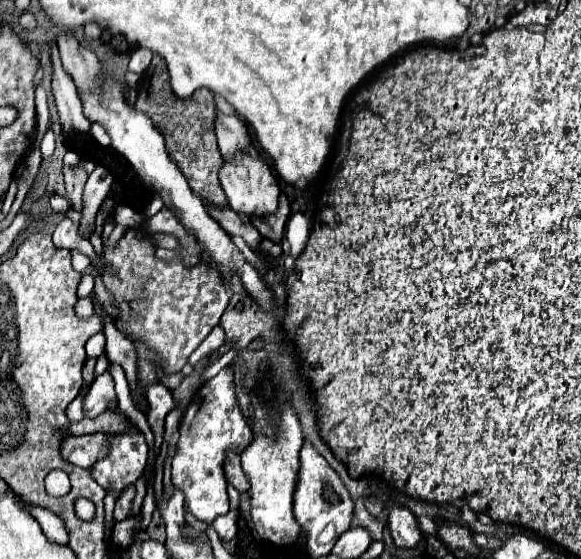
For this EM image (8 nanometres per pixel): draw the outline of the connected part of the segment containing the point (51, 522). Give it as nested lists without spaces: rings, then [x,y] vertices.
[[[29,507],[27,509],[31,511],[31,515],[37,519],[37,523],[41,525],[43,533],[47,535],[49,541],[55,541],[55,543],[67,543],[67,529],[63,525],[63,521],[59,521],[59,517],[55,517],[51,511],[47,509],[41,509],[41,507]]]

